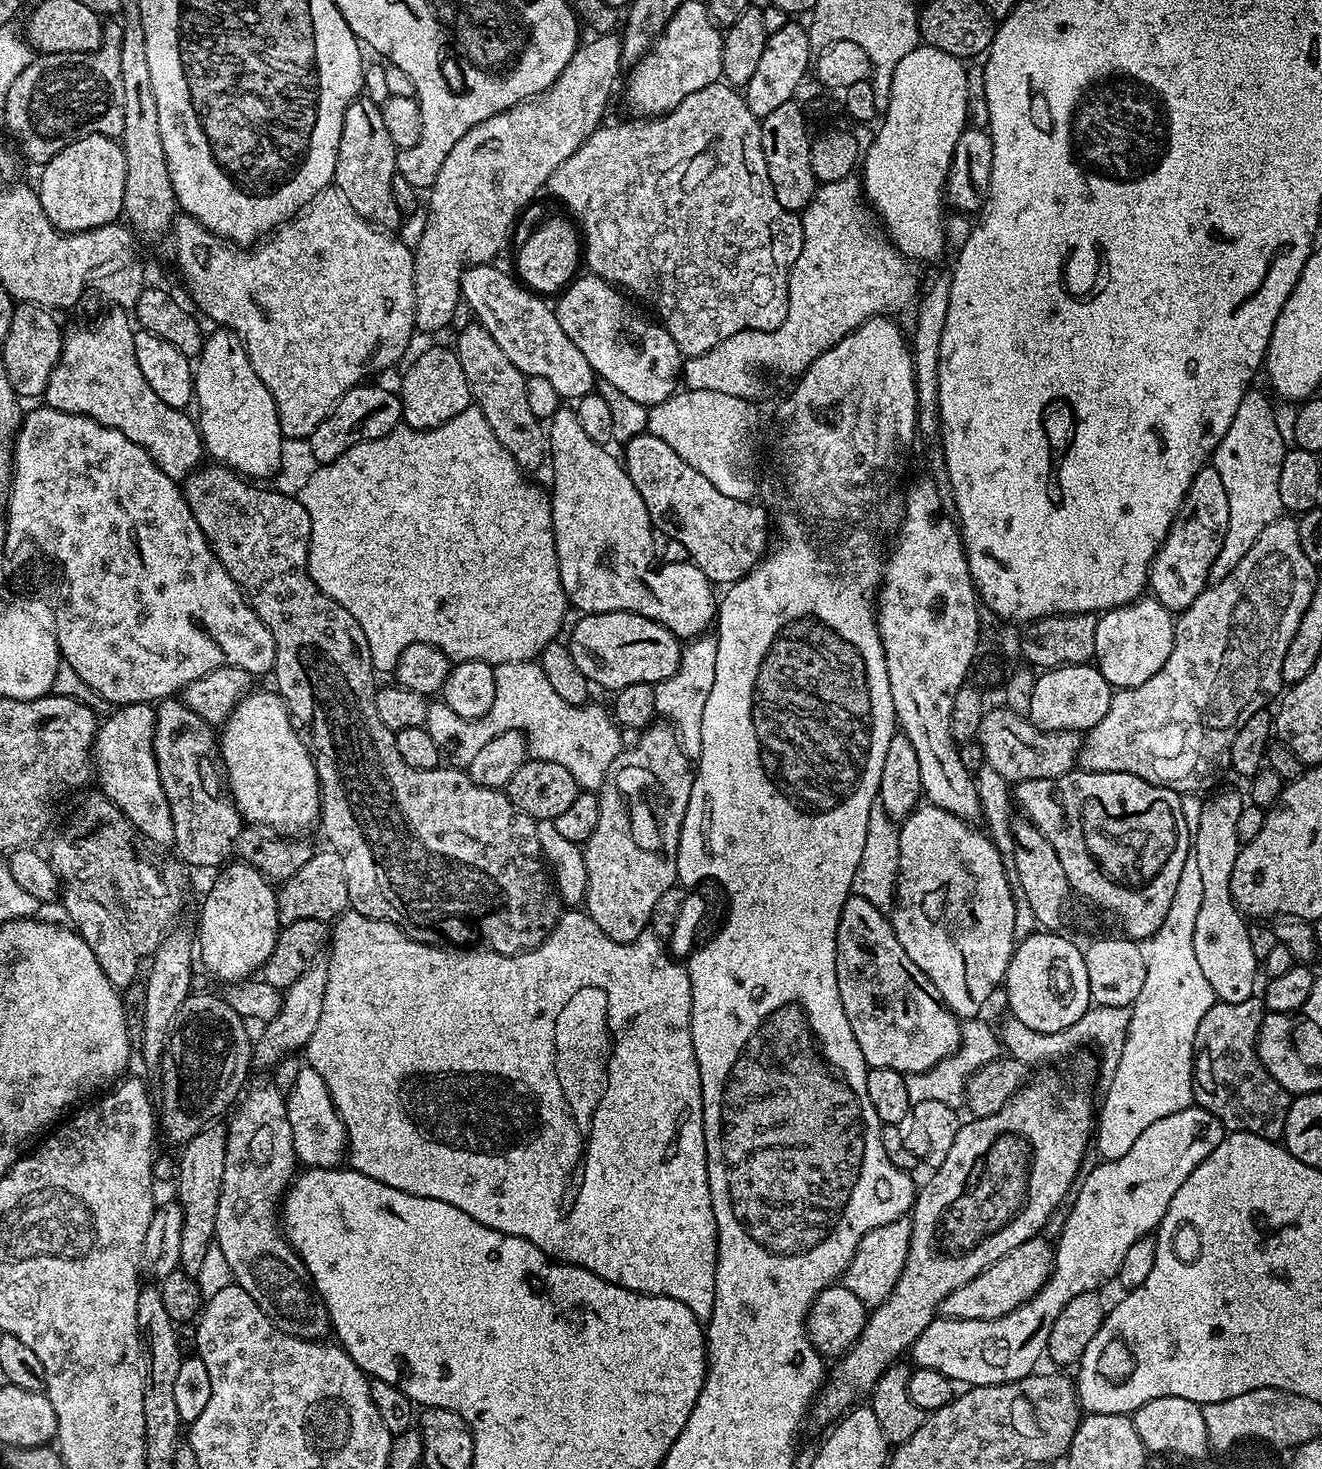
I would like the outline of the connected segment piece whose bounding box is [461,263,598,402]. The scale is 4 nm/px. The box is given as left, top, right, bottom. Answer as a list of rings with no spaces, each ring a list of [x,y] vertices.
[[[491,263],[476,264],[469,267],[461,280],[461,290],[468,288],[463,303],[473,312],[475,319],[498,342],[502,354],[518,366],[525,377],[546,378],[561,398],[575,402],[587,396],[597,387],[598,377],[593,372],[590,362],[582,358],[582,350],[566,338],[566,330],[558,322],[555,311],[531,288],[525,286],[515,275],[492,268]]]

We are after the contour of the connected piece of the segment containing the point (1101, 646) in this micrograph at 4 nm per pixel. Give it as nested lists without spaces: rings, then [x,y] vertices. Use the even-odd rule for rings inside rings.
[[[1141,598],[1122,608],[1112,608],[1096,621],[1095,667],[1099,668],[1113,689],[1142,686],[1146,678],[1154,678],[1154,674],[1166,666],[1170,650],[1174,650],[1175,633],[1173,613],[1155,598]]]

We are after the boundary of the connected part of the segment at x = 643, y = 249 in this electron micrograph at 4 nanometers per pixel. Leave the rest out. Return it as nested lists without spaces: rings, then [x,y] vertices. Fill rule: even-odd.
[[[717,82],[702,90],[694,90],[672,112],[653,119],[645,128],[607,128],[601,126],[594,135],[582,145],[548,180],[547,191],[552,191],[578,221],[582,229],[582,244],[586,249],[586,264],[591,271],[621,289],[633,292],[644,300],[649,300],[656,307],[664,329],[674,338],[681,357],[697,356],[746,330],[773,332],[788,313],[788,273],[791,272],[798,254],[802,254],[802,222],[797,213],[786,210],[774,198],[770,186],[770,174],[766,170],[766,158],[762,154],[762,134],[760,120],[748,108],[747,99],[740,96],[735,87],[727,82]]]

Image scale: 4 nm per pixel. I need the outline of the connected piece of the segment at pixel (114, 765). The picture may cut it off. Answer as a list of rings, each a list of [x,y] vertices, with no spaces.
[[[151,703],[125,704],[117,707],[113,712],[116,713],[104,725],[101,723],[94,732],[94,743],[91,747],[93,746],[92,756],[96,759],[95,779],[101,780],[106,770],[108,782],[122,782],[122,780],[140,782],[140,800],[150,800],[150,816],[172,818],[172,811],[162,790],[162,782],[152,749],[152,734],[156,721],[153,705]]]

